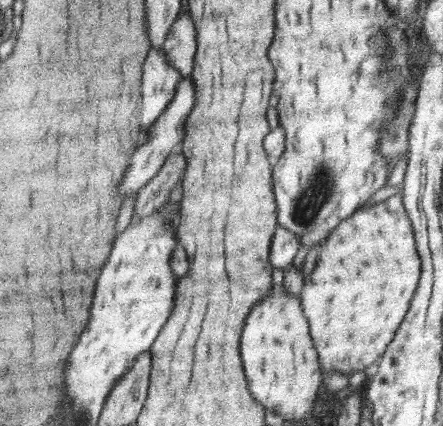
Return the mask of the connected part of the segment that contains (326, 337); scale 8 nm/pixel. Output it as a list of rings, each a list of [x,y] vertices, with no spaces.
[[[395,194],[384,201],[366,205],[365,208],[356,210],[351,216],[341,221],[336,229],[330,233],[320,247],[320,253],[316,260],[314,270],[309,278],[304,280],[304,285],[299,295],[302,305],[302,312],[309,324],[310,336],[315,345],[318,361],[320,363],[320,371],[324,373],[341,373],[350,375],[359,371],[373,369],[376,362],[382,357],[388,348],[388,345],[394,340],[394,337],[409,311],[410,303],[414,298],[414,293],[418,287],[421,276],[421,259],[417,252],[415,244],[415,235],[411,219],[402,203],[402,195]]]

